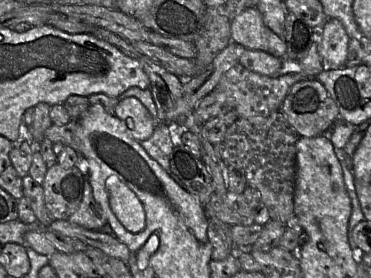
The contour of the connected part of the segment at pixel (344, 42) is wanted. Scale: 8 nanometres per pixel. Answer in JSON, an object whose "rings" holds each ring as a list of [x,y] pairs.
{"rings":[[[329,18],[319,30],[319,54],[324,60],[324,69],[346,67],[349,36],[343,24]]]}

